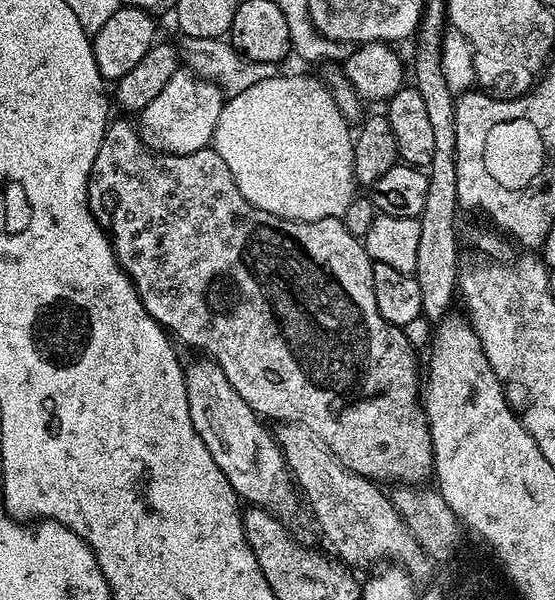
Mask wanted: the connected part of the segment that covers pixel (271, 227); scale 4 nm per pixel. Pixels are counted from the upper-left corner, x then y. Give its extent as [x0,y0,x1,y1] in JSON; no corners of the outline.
[88,122,431,485]

